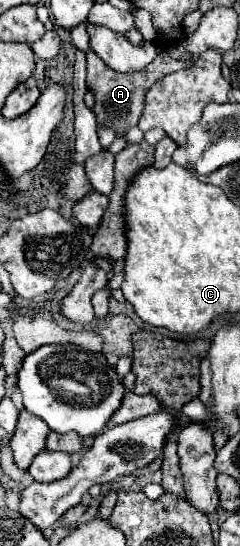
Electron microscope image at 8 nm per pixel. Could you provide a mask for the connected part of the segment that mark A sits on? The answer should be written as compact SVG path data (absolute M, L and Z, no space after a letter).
M86 51L86 59L88 59L88 77L86 77L86 85L88 89L94 93L94 115L98 125L110 127L112 131L116 131L118 135L126 133L130 127L138 125L138 119L142 115L144 109L144 95L146 91L164 75L174 73L174 71L182 71L182 69L190 69L194 67L194 61L176 61L172 59L168 53L158 55L148 69L136 71L136 73L118 73L114 69L108 69L108 65L104 65L104 61L100 61L98 55L94 55L92 51Z

